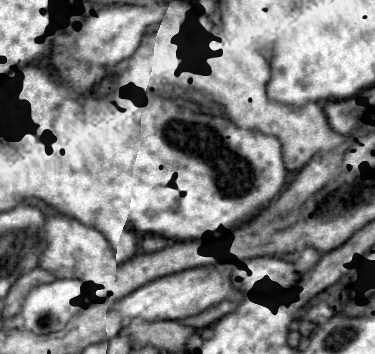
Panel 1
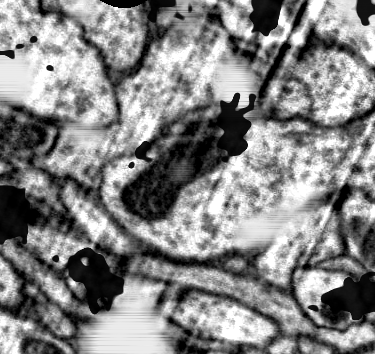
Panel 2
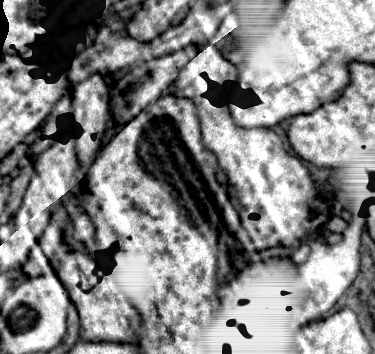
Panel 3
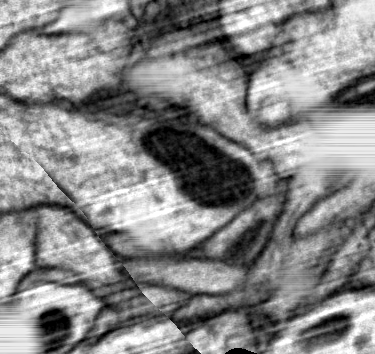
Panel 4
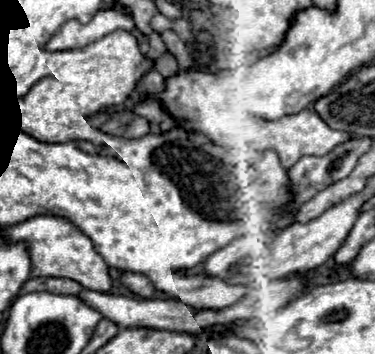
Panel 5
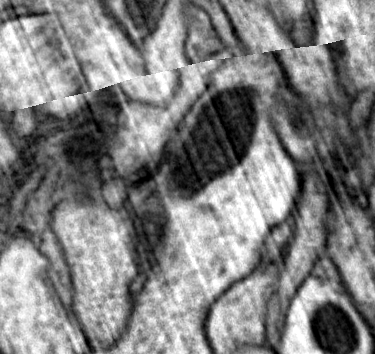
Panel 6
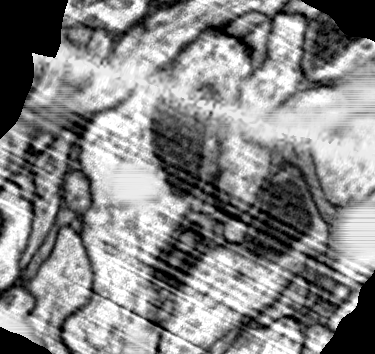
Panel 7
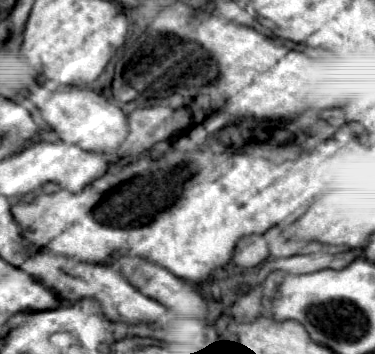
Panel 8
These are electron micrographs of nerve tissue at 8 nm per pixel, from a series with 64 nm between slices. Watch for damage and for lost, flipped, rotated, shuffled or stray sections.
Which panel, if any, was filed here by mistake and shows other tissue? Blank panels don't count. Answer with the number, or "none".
none

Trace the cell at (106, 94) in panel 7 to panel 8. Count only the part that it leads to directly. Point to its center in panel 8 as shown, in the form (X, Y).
(155, 283)

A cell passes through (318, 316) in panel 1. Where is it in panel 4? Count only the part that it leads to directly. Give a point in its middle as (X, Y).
(345, 263)

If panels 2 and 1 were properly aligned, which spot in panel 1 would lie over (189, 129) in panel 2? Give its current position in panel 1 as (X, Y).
(197, 109)

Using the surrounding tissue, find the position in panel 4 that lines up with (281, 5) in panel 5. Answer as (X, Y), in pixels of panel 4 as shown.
(279, 16)

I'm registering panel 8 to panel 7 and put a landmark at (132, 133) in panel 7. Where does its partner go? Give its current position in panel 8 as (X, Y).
(174, 235)

